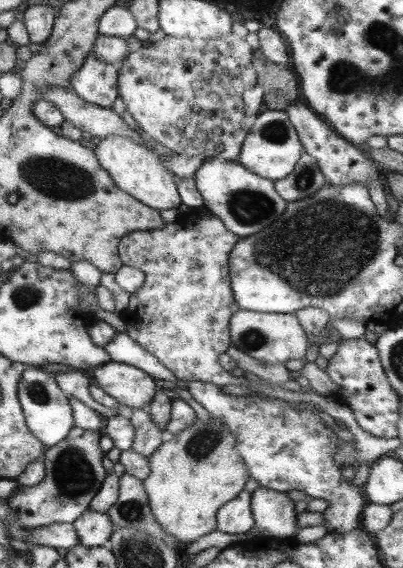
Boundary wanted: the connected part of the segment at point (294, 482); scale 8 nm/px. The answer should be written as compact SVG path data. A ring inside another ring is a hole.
M194 381L187 384L187 390L195 399L195 403L200 403L211 417L217 419L234 436L237 454L243 459L249 476L255 479L260 487L280 493L292 489L302 490L310 499L324 499L328 507L322 512L322 521L327 533L348 533L357 529L362 509L368 501L363 495L362 488L353 486L342 477L342 469L333 458L339 439L319 416L309 410L293 408L291 404L294 403L262 394L232 396L222 392L220 386L214 384Z

